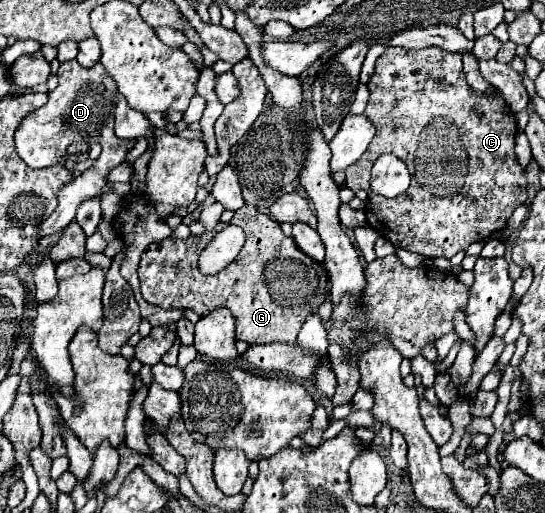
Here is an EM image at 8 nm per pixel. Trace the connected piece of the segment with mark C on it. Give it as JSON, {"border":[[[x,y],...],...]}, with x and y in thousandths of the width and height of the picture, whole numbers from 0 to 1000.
{"border":[[[796,90],[774,97],[712,94],[690,121],[675,175],[679,195],[668,222],[686,238],[690,265],[661,312],[635,327],[635,363],[650,374],[675,374],[683,316],[705,296],[723,296],[749,320],[756,339],[752,366],[727,386],[679,378],[679,398],[668,409],[675,437],[727,483],[741,483],[782,503],[829,503],[837,491],[851,491],[862,476],[892,472],[903,456],[917,452],[939,413],[969,386],[965,343],[943,300],[950,242],[921,183],[914,175],[906,183],[870,179],[848,136],[848,109]]]}

